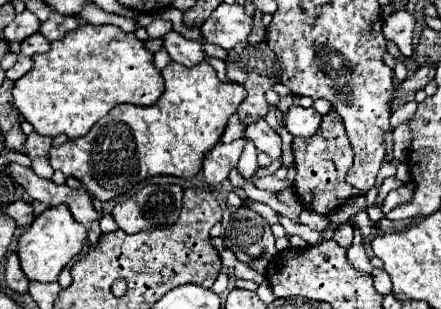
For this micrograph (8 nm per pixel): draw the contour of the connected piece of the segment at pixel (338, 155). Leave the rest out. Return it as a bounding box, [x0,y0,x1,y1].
[292,109,360,215]

